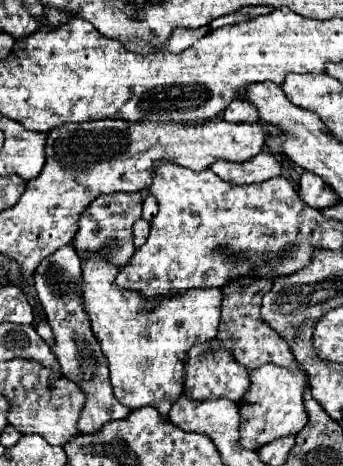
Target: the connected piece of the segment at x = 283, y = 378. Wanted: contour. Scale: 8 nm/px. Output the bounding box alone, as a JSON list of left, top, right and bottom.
[240,364,308,450]

